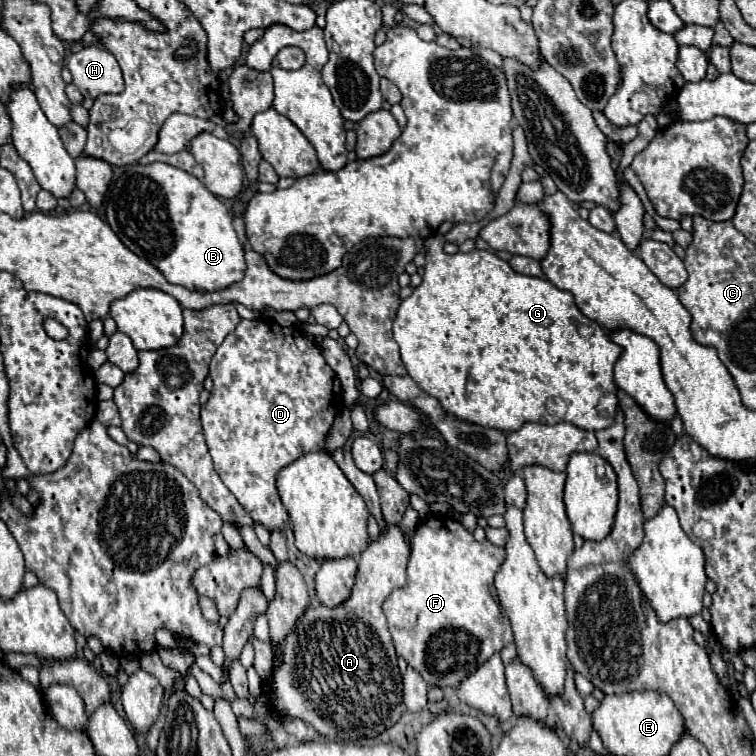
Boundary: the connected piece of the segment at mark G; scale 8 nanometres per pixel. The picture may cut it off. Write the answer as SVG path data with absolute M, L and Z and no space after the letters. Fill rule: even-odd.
M434 233L426 239L426 267L424 267L424 275L422 275L422 283L420 287L414 289L414 293L410 297L406 297L396 313L394 319L394 339L400 345L400 355L402 355L402 363L408 371L408 375L418 383L418 387L422 391L426 391L428 395L436 397L440 401L440 405L454 417L462 419L462 421L470 421L482 427L494 427L500 429L504 433L512 433L518 431L524 423L528 421L536 421L536 423L550 423L554 425L561 421L568 421L580 429L586 431L600 431L606 429L608 425L614 423L614 415L616 415L616 407L618 407L618 397L616 397L616 385L612 379L612 369L616 359L620 357L622 349L610 341L608 331L604 327L600 327L598 323L586 319L580 309L574 303L574 297L568 291L558 289L556 285L552 285L548 279L544 277L528 277L528 275L518 275L512 271L512 267L496 257L490 251L480 251L474 249L470 253L456 253L456 255L446 255L442 248L446 243L445 238L440 233Z

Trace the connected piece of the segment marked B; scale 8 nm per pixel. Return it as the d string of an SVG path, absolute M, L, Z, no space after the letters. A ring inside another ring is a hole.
M136 163L126 167L106 193L106 219L118 239L130 251L146 257L154 267L158 267L170 283L212 293L244 279L244 249L234 231L230 212L222 200L216 199L194 175L178 167L166 163Z

